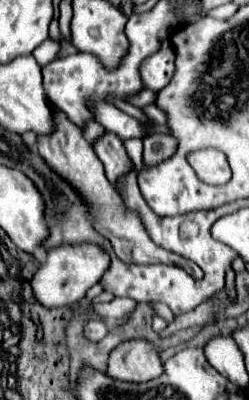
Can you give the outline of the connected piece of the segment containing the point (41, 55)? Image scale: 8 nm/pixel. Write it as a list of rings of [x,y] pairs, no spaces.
[[[48,37],[42,45],[38,45],[38,47],[34,49],[34,53],[32,53],[32,55],[34,55],[34,59],[38,61],[38,65],[42,67],[44,63],[58,59],[58,53],[60,53],[60,43],[58,43],[56,39]]]

